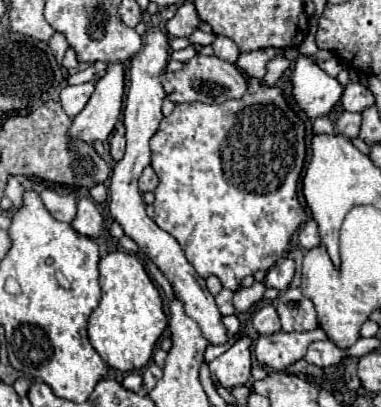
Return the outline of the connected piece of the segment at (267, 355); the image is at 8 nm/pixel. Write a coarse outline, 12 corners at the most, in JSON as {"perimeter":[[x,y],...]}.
{"perimeter":[[322,328],[260,336],[256,360],[286,370],[304,358],[310,342],[326,338]]}

